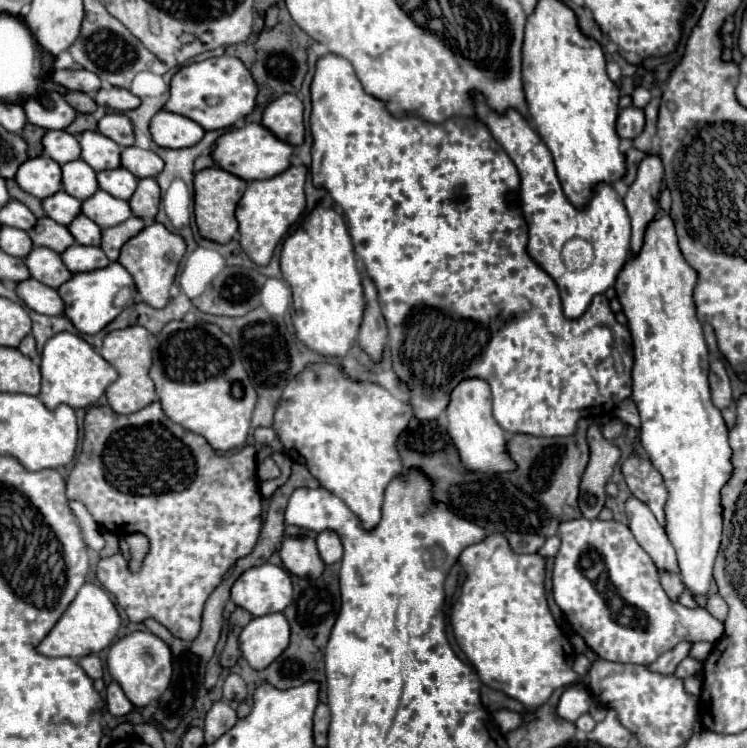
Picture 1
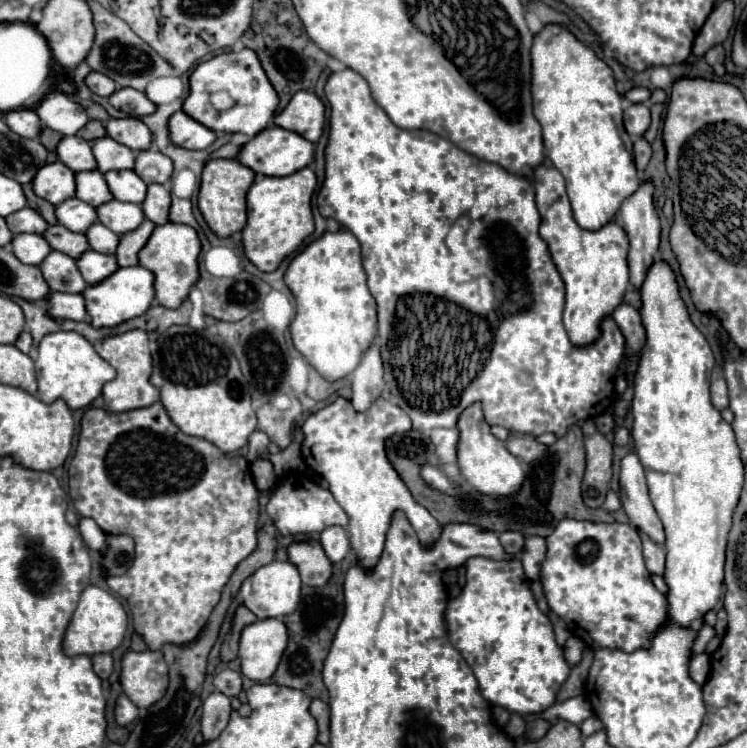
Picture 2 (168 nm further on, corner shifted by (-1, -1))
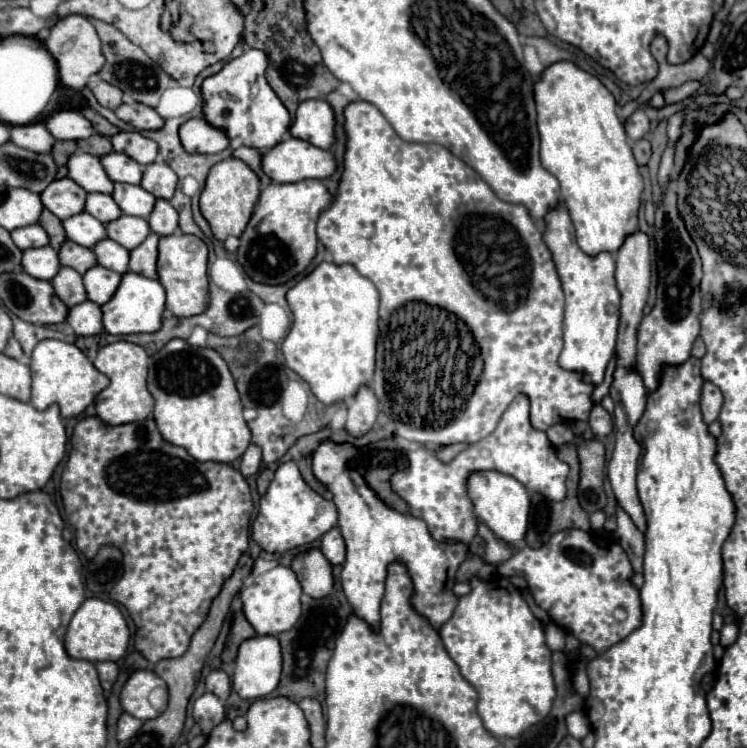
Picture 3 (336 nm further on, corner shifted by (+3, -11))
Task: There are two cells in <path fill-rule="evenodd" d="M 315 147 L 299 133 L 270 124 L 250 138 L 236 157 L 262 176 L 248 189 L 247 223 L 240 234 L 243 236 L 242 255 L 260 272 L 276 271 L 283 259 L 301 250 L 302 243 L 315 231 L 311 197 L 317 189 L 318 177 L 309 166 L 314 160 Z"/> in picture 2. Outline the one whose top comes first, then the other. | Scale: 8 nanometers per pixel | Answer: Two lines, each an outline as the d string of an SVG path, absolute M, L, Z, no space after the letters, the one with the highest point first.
M270 124L263 129L261 133L250 138L250 140L242 146L237 160L243 165L250 167L260 176L285 177L292 175L296 171L300 171L304 167L308 167L314 160L315 144L307 141L305 137L294 133L287 129L283 129L274 124Z
M304 167L285 177L256 178L246 195L247 223L243 236L242 255L260 272L276 271L285 257L295 255L302 243L315 231L311 197L317 189L318 177L313 169Z

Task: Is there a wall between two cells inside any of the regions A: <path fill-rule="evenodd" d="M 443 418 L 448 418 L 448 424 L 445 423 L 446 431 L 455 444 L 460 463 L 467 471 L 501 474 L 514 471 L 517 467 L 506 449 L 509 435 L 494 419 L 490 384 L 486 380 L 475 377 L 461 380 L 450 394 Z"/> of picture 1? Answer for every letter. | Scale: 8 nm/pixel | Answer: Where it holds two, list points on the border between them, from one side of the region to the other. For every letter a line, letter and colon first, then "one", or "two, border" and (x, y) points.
A: one

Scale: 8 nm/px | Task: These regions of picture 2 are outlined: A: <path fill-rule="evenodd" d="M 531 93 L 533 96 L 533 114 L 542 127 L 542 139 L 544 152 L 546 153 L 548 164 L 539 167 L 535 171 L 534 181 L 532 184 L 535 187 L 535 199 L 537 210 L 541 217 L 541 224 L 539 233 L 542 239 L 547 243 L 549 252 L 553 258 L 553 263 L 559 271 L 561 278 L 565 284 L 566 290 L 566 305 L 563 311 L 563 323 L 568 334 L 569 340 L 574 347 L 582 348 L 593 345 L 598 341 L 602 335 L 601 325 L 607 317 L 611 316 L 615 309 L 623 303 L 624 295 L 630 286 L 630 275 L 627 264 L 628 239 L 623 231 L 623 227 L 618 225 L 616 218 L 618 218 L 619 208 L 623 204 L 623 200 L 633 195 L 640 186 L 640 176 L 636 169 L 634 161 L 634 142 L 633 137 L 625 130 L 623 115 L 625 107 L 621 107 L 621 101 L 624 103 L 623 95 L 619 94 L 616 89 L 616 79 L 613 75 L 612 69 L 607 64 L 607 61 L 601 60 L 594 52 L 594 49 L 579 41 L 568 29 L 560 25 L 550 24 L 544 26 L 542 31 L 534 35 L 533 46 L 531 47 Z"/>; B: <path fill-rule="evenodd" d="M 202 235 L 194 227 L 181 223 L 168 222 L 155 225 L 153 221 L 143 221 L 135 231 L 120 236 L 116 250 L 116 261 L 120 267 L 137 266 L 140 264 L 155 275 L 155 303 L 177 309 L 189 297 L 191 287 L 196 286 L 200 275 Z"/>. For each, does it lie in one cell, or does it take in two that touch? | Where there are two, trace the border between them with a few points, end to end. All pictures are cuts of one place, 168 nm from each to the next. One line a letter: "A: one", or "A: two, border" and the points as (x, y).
A: two, border (549, 163), (564, 178), (573, 218), (582, 228), (596, 230), (615, 220)
B: two, border (156, 225), (138, 252), (137, 258), (139, 263)

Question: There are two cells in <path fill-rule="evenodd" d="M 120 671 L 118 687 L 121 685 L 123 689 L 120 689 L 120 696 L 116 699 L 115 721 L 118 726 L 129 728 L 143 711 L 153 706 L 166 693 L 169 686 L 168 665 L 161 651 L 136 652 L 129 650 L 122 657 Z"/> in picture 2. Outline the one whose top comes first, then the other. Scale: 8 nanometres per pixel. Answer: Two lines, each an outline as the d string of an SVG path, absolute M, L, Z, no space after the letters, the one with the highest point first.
M129 650L120 671L120 692L142 712L159 701L169 686L168 665L161 651Z
M120 693L120 696L116 699L115 705L115 721L117 725L121 727L131 727L134 721L139 718L142 711L135 706L135 704L126 697L126 694Z

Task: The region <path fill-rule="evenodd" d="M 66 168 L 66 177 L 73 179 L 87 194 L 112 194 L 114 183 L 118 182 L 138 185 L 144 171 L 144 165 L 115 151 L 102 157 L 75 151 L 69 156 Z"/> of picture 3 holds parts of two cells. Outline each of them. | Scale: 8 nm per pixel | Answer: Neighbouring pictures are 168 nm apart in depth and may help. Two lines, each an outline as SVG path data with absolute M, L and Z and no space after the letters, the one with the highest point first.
M78 150L69 156L66 168L66 177L73 179L79 187L87 191L87 194L112 194L114 182L105 173L99 157Z
M115 151L107 153L107 155L99 157L99 159L103 169L105 169L105 173L114 183L140 184L144 165L140 165L135 159L131 159L125 153Z

